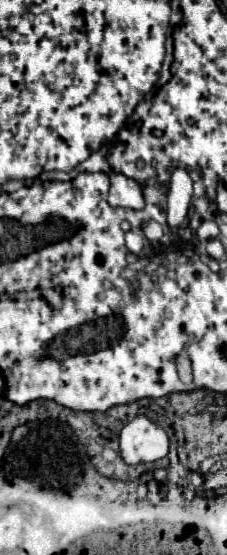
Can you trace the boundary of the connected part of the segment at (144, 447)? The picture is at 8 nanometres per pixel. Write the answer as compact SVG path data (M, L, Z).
M137 416L131 420L119 436L121 458L127 464L141 464L141 462L155 462L167 456L169 452L169 438L145 416Z

